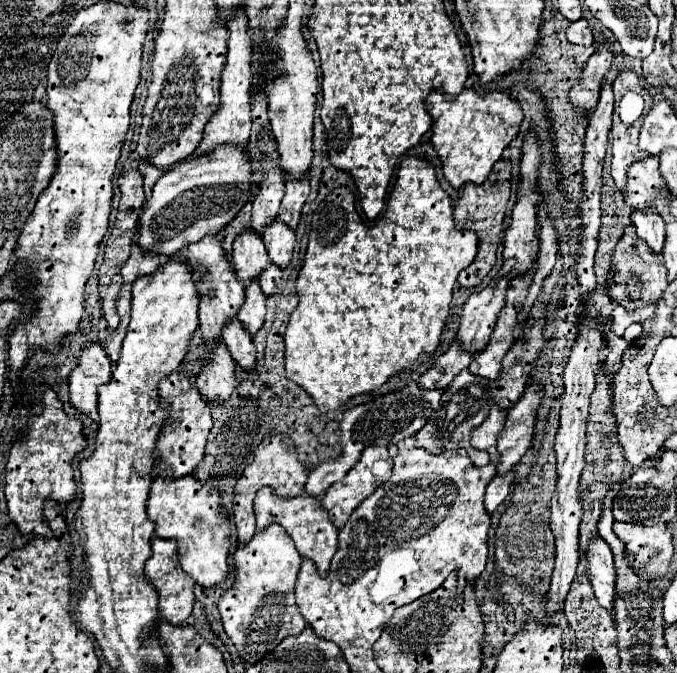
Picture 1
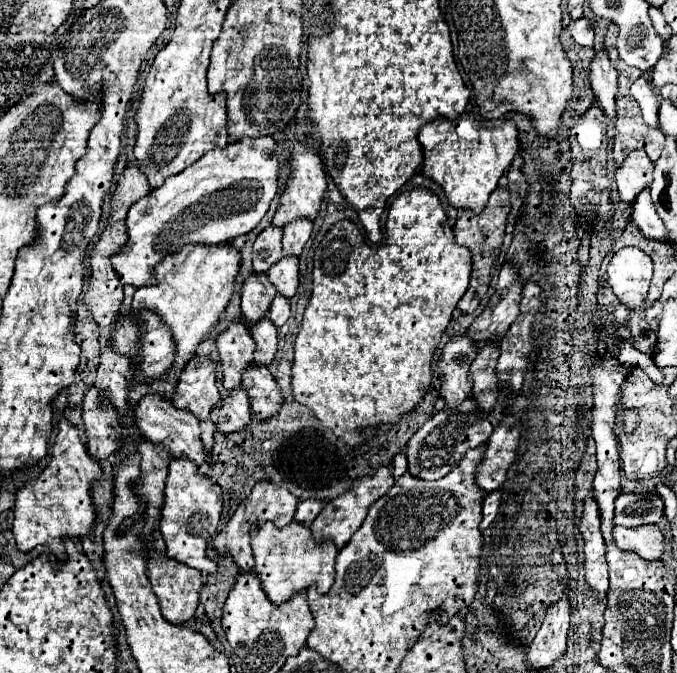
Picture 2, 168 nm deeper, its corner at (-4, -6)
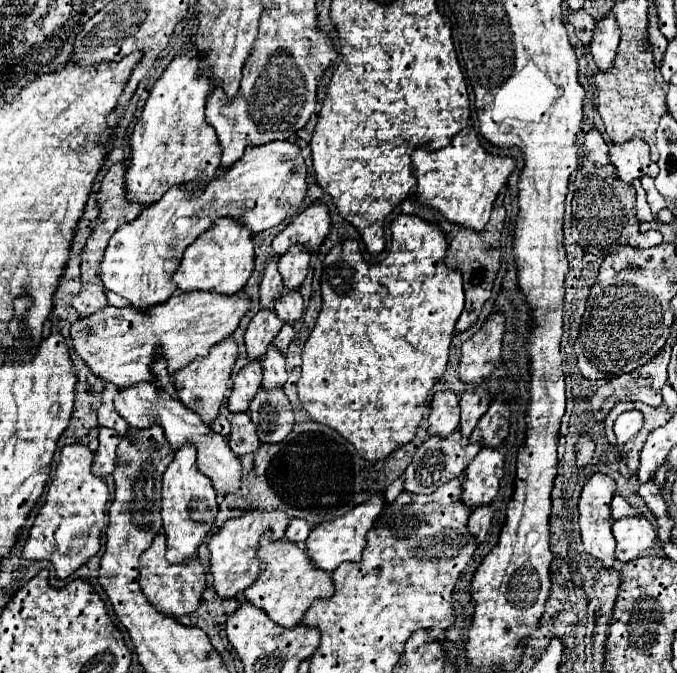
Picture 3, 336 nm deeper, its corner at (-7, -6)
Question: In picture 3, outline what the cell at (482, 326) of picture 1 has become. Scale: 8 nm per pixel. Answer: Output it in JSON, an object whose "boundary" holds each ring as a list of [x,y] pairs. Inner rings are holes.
{"boundary":[[[439,391],[431,401],[429,433],[449,435],[459,427],[459,397],[453,391]]]}

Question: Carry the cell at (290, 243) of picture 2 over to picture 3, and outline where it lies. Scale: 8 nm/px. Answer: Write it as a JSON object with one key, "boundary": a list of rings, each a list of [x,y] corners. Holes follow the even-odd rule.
{"boundary":[[[301,243],[289,247],[289,251],[283,253],[279,259],[279,271],[283,275],[285,287],[299,289],[299,285],[307,275],[307,267],[309,267],[309,251]]]}

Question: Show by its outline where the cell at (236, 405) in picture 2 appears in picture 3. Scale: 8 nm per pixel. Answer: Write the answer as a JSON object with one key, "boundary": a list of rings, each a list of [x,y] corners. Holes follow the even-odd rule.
{"boundary":[[[231,413],[229,417],[231,433],[229,433],[229,445],[237,457],[245,453],[253,453],[259,447],[259,437],[255,431],[255,425],[251,423],[247,413]]]}

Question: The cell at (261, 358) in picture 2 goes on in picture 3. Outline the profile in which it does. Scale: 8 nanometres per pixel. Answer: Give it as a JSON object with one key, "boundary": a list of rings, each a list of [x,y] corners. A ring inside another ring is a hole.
{"boundary":[[[271,345],[267,349],[267,355],[263,355],[261,365],[263,365],[263,387],[271,389],[271,387],[279,387],[287,381],[285,355],[275,345]]]}

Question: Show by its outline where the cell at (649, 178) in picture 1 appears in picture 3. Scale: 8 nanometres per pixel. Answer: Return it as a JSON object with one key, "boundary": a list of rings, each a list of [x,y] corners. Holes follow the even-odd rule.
{"boundary":[[[631,139],[629,143],[613,145],[609,151],[609,159],[617,169],[617,177],[625,183],[641,179],[643,175],[655,177],[659,173],[657,163],[649,159],[649,145],[641,139]]]}

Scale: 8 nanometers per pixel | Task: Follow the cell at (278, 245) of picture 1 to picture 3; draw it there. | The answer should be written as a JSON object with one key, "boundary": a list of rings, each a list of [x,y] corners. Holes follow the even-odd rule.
{"boundary":[[[297,289],[285,291],[279,299],[275,299],[275,311],[277,311],[277,317],[281,321],[295,323],[301,317],[301,311],[303,311],[303,297],[301,297],[301,293]]]}

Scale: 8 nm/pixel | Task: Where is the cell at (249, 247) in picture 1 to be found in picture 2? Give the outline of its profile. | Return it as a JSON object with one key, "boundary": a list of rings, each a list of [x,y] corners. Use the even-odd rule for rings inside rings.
{"boundary":[[[250,275],[242,287],[242,315],[244,323],[248,323],[248,329],[266,317],[272,299],[276,295],[276,289],[272,283],[268,283],[266,275]]]}

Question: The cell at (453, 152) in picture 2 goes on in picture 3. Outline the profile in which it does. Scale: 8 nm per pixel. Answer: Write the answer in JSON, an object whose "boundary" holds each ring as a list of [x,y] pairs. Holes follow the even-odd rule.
{"boundary":[[[447,145],[439,151],[415,149],[411,153],[413,171],[417,175],[417,197],[421,203],[439,209],[451,223],[483,229],[489,221],[493,201],[499,189],[507,183],[515,169],[513,157],[501,157],[487,153],[483,147],[473,145]]]}

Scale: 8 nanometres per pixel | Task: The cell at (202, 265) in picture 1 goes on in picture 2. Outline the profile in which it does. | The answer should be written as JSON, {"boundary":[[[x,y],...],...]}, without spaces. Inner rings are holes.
{"boundary":[[[244,321],[232,323],[228,331],[218,337],[222,385],[226,391],[240,387],[242,373],[254,363],[254,349],[256,343],[252,335],[248,335]]]}

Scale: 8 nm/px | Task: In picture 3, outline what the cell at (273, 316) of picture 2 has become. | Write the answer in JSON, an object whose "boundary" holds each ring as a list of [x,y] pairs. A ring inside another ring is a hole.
{"boundary":[[[285,323],[283,327],[281,327],[281,331],[279,331],[279,335],[275,337],[275,345],[279,347],[279,351],[285,351],[287,347],[289,347],[289,343],[291,343],[291,339],[293,339],[293,325],[289,325],[289,323]]]}

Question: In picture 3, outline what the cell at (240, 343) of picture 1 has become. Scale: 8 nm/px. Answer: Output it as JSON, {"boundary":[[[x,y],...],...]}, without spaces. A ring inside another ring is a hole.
{"boundary":[[[261,387],[251,401],[251,421],[257,427],[257,435],[265,443],[283,441],[293,427],[293,409],[281,387]]]}

